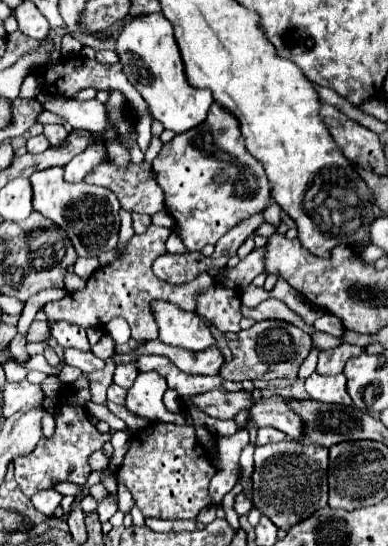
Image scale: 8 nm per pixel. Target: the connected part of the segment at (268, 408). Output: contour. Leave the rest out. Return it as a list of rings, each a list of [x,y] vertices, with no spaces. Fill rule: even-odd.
[[[280,397],[262,399],[252,407],[252,421],[248,427],[276,427],[288,435],[288,439],[298,439],[304,435],[304,419],[296,415]]]

